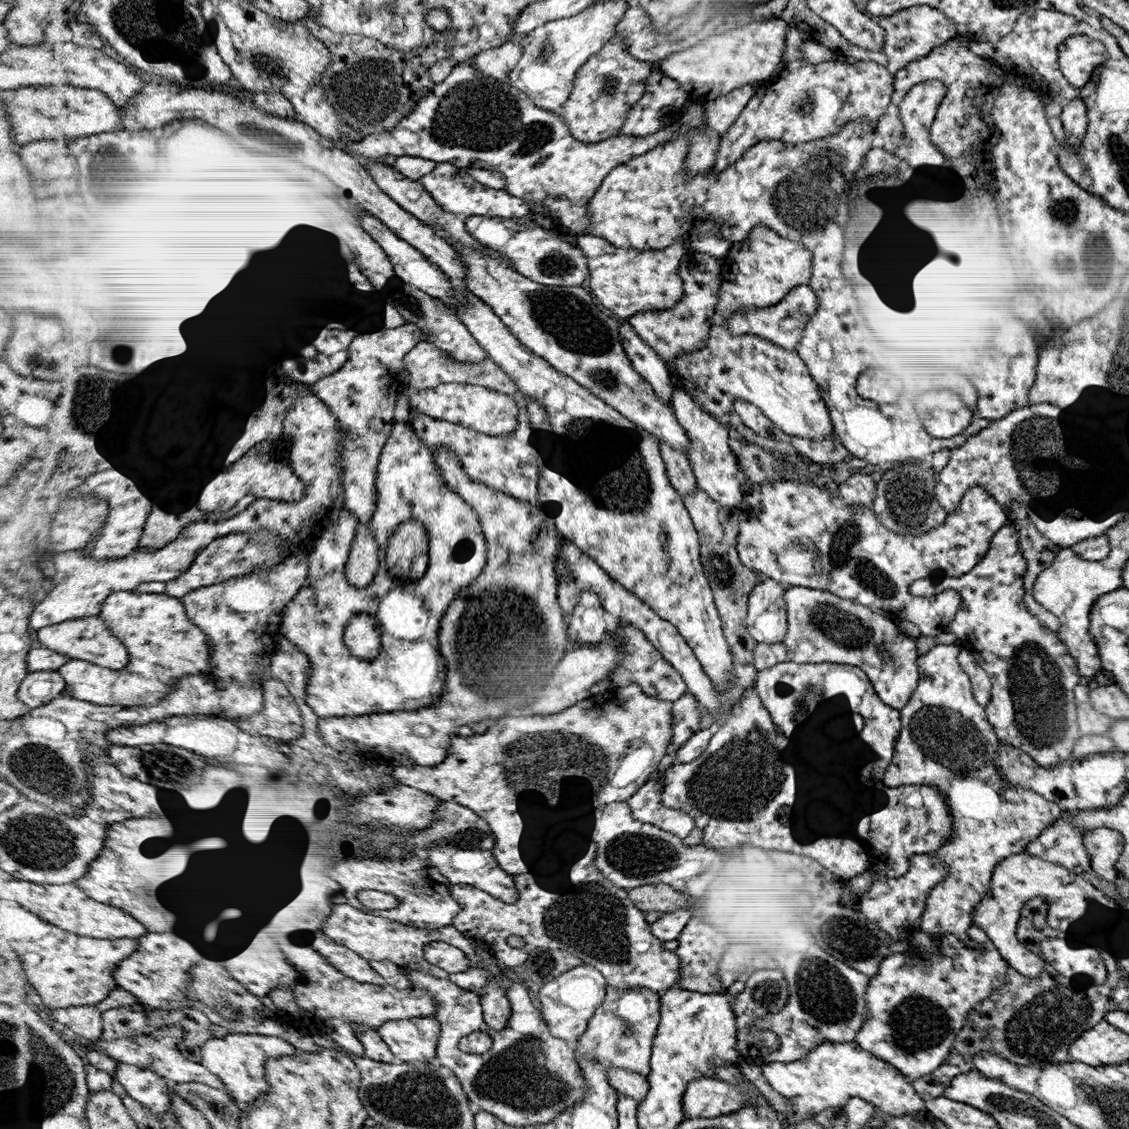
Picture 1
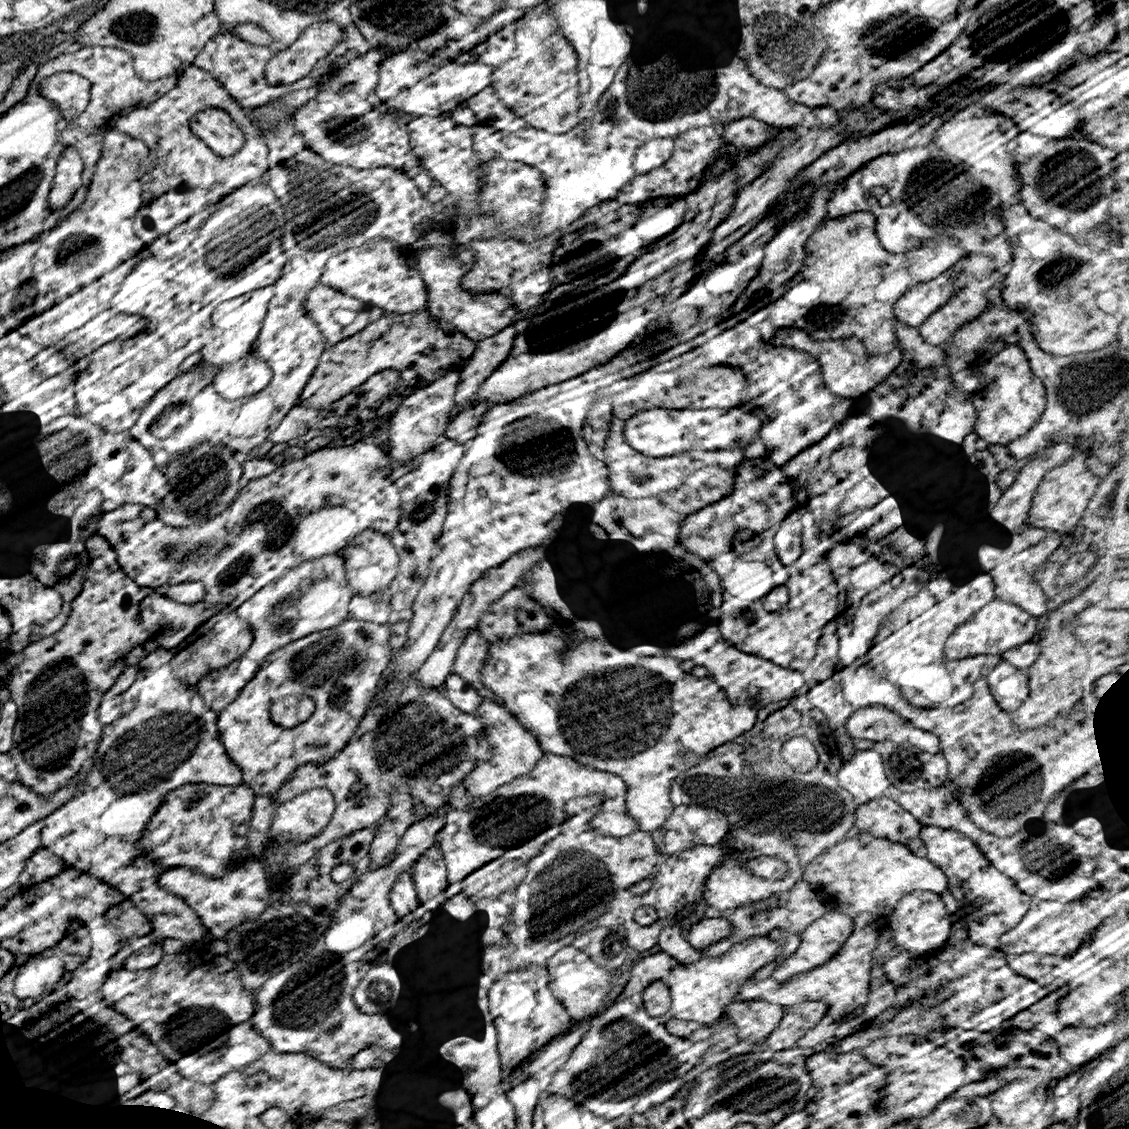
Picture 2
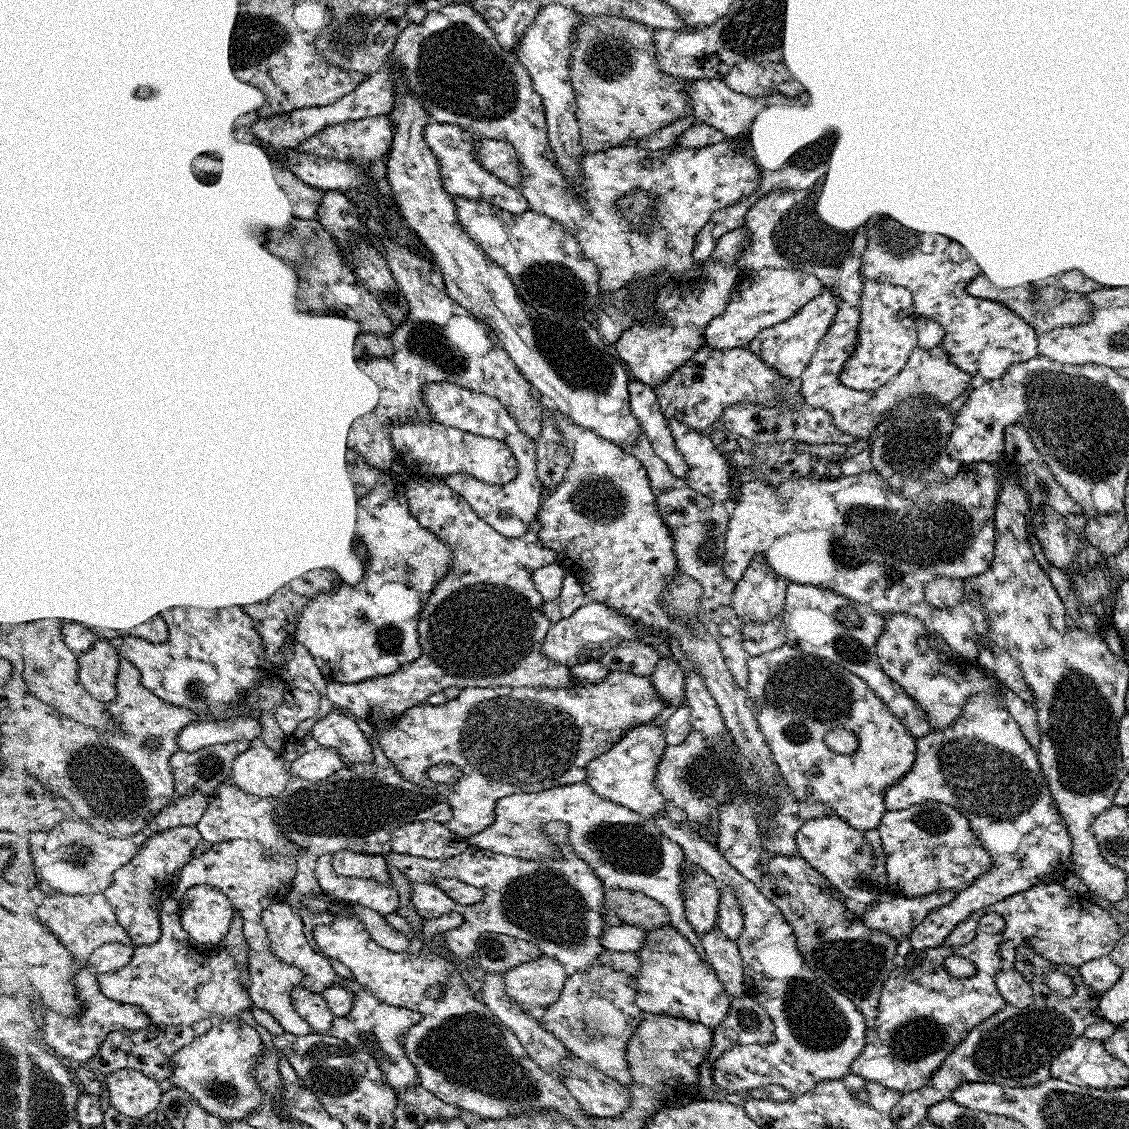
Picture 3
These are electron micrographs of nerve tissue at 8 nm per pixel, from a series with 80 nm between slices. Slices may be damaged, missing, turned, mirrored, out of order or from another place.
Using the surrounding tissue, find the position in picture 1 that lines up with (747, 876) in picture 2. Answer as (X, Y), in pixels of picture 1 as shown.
(408, 907)

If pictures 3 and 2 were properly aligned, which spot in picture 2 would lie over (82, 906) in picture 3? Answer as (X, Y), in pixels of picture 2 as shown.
(1059, 912)

